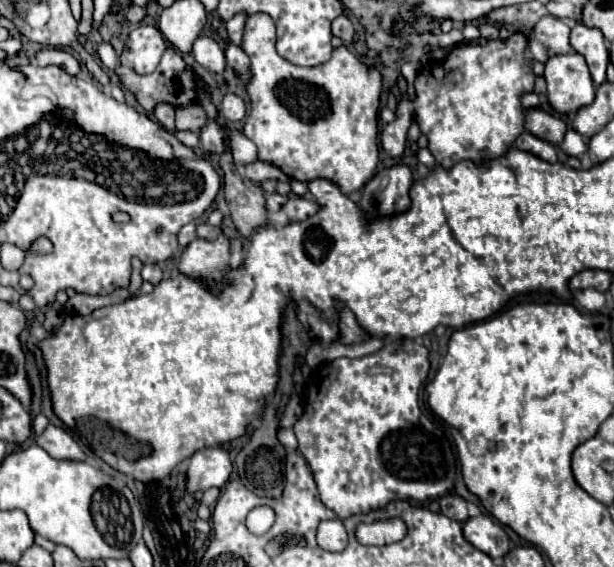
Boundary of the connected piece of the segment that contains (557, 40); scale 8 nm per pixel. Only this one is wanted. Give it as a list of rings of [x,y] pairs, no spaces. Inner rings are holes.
[[[543,17],[535,27],[533,27],[531,39],[529,39],[529,49],[535,61],[545,63],[553,55],[563,55],[571,51],[569,45],[569,25],[561,23],[555,17]]]

